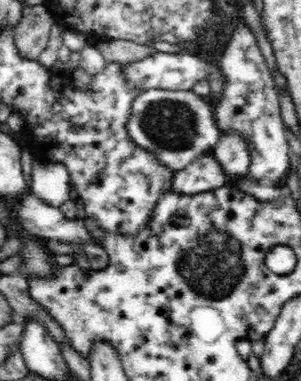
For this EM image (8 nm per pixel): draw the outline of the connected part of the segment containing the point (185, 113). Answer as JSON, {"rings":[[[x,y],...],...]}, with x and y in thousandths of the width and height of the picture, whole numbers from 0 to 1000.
{"rings":[[[485,234],[435,268],[415,339],[445,378],[502,399],[551,441],[585,449],[618,441],[664,404],[708,399],[734,352],[691,260],[635,236]]]}

